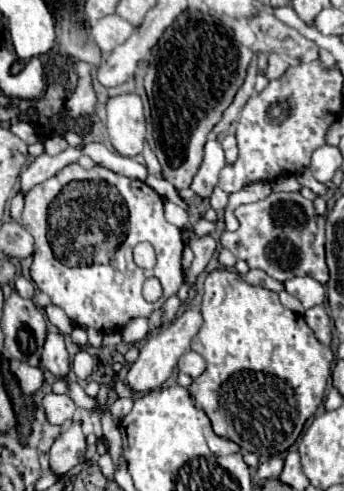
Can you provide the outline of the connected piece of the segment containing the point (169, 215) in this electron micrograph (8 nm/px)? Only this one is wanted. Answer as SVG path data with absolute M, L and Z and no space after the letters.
M171 202L165 204L165 218L167 218L171 224L179 226L179 228L183 228L183 226L189 224L189 216L187 216L187 212L185 212L183 208L171 204Z

